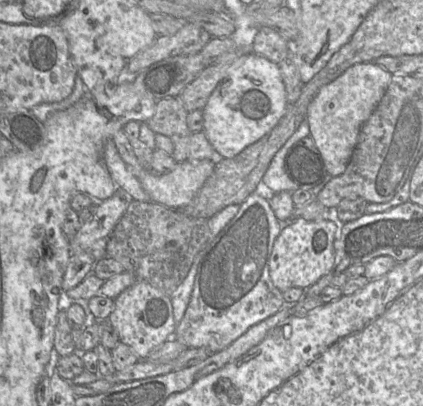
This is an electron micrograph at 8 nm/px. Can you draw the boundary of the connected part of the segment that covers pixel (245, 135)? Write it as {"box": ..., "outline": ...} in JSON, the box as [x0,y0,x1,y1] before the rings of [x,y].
{"box":[203,53,288,158],"outline":[[[255,53],[241,55],[216,86],[204,108],[203,132],[222,158],[233,158],[266,135],[288,107],[278,64]]]}

